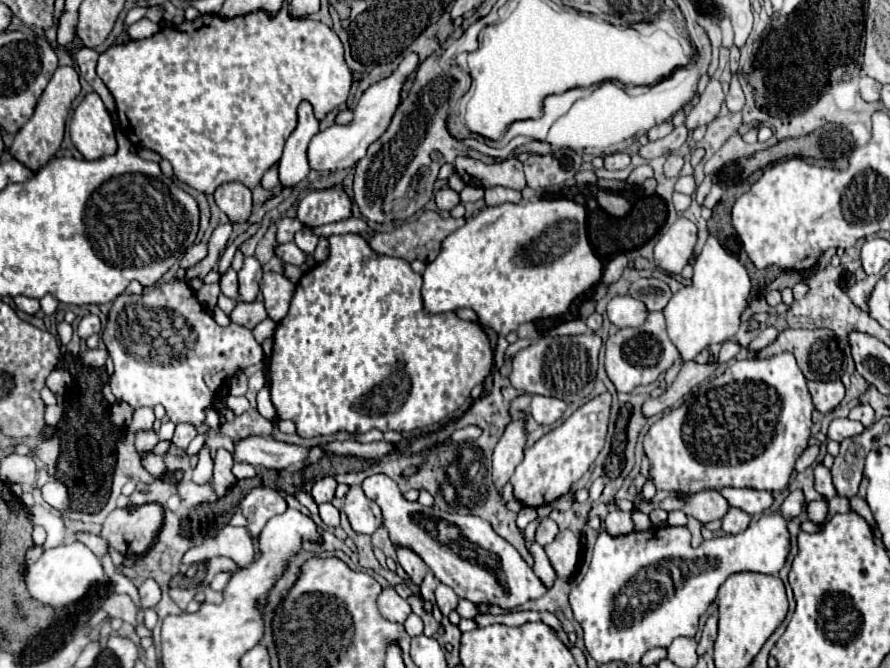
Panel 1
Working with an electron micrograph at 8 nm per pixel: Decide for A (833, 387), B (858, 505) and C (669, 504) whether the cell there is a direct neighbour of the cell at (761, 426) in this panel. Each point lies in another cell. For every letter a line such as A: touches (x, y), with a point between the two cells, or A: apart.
A: touches (810, 396)
B: apart
C: touches (703, 490)

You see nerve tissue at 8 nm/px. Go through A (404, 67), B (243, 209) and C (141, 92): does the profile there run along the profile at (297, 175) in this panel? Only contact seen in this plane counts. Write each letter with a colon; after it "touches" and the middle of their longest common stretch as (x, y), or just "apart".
A: touches (306, 151)
B: apart
C: touches (297, 123)

